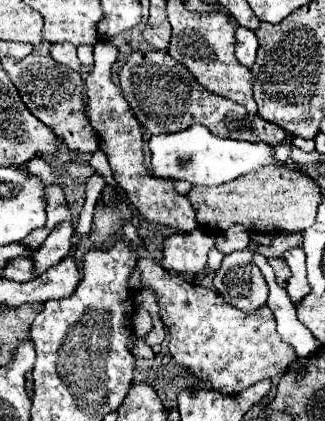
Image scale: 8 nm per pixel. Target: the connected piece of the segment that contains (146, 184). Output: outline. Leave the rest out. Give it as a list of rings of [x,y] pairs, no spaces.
[[[100,40],[96,46],[94,46],[94,68],[90,70],[88,78],[86,78],[86,100],[84,100],[84,114],[86,118],[90,120],[94,132],[98,134],[100,138],[100,146],[102,146],[102,152],[106,154],[108,162],[110,162],[110,168],[112,168],[112,174],[114,174],[114,180],[116,184],[124,190],[124,196],[118,196],[118,206],[116,208],[110,208],[106,206],[104,202],[98,202],[96,204],[96,210],[94,210],[94,220],[92,220],[92,230],[90,230],[90,240],[96,248],[102,248],[104,242],[116,234],[118,230],[122,230],[124,222],[126,220],[132,220],[132,210],[130,206],[134,206],[138,210],[138,216],[146,222],[156,222],[160,226],[168,226],[168,228],[174,228],[176,232],[192,232],[198,228],[198,222],[196,222],[196,212],[194,212],[194,206],[190,204],[190,200],[182,194],[178,194],[174,190],[174,184],[172,184],[172,178],[158,178],[158,176],[150,176],[150,172],[146,170],[144,166],[144,150],[142,150],[142,124],[138,122],[134,110],[130,108],[130,104],[126,102],[122,90],[112,82],[112,64],[116,62],[116,56],[118,56],[118,50]]]

